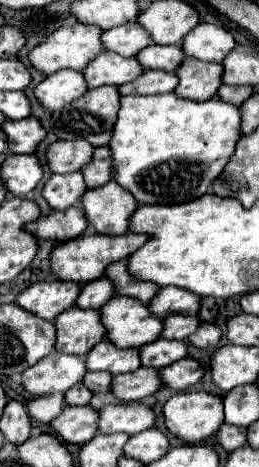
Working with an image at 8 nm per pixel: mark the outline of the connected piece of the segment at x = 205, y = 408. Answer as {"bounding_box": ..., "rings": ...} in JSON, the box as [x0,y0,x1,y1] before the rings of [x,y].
{"bounding_box":[163,390,223,444],"rings":[[[205,390],[179,392],[163,406],[169,432],[189,444],[211,438],[223,424],[223,396]]]}

